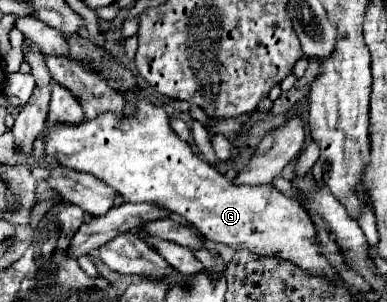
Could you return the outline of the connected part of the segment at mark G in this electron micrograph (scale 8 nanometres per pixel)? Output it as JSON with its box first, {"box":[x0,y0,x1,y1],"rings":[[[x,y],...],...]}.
{"box":[42,99,340,283],"rings":[[[140,99],[140,101],[134,101],[132,115],[118,117],[116,113],[106,111],[94,119],[84,119],[80,125],[50,125],[44,129],[42,141],[44,141],[46,155],[52,155],[54,159],[58,159],[60,165],[80,173],[94,175],[96,179],[116,189],[130,203],[156,203],[172,213],[182,215],[210,241],[224,243],[230,247],[246,245],[254,253],[280,255],[282,259],[288,259],[296,263],[298,267],[302,267],[306,273],[328,275],[336,279],[336,283],[340,281],[340,277],[330,267],[330,263],[318,253],[316,249],[318,241],[316,241],[312,219],[294,197],[280,193],[272,185],[258,185],[258,187],[234,185],[228,177],[218,173],[216,167],[212,167],[208,161],[198,157],[192,151],[192,147],[172,131],[170,119],[160,105]]]}

